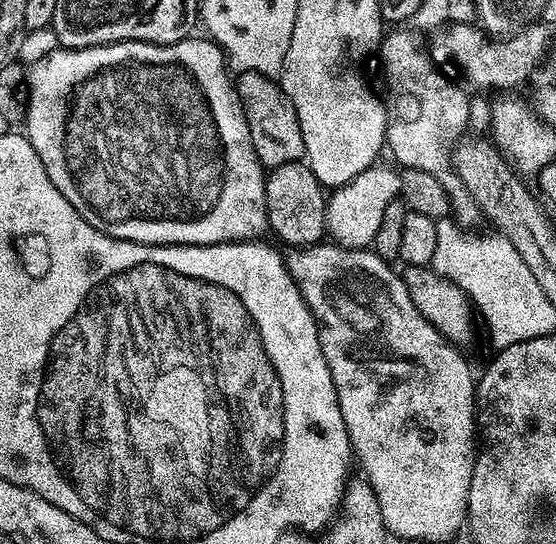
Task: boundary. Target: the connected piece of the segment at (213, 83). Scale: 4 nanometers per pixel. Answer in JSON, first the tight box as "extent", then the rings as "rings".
{"extent":[26,39,269,245],"rings":[[[185,39],[175,41],[172,45],[151,45],[148,41],[114,41],[111,45],[92,45],[89,49],[65,49],[57,47],[50,55],[46,55],[46,59],[35,61],[26,73],[26,91],[28,89],[28,97],[26,95],[27,118],[26,118],[26,136],[29,143],[34,147],[34,151],[38,151],[38,159],[42,159],[42,163],[46,167],[46,175],[50,175],[50,183],[54,183],[54,187],[58,187],[58,191],[62,191],[62,195],[66,195],[66,199],[70,204],[79,211],[82,219],[86,219],[86,223],[90,223],[98,231],[108,234],[110,237],[117,237],[120,241],[133,241],[139,245],[222,245],[225,243],[243,243],[246,241],[256,241],[263,233],[269,232],[268,212],[266,211],[266,191],[264,190],[264,179],[266,170],[261,165],[258,155],[254,151],[254,143],[250,139],[250,127],[246,123],[246,115],[240,106],[240,100],[236,94],[236,87],[233,78],[228,78],[230,74],[229,66],[226,64],[226,54],[215,41],[211,39],[203,39],[204,41],[192,41],[193,39]]]}

